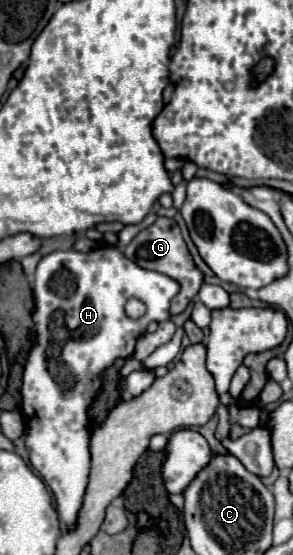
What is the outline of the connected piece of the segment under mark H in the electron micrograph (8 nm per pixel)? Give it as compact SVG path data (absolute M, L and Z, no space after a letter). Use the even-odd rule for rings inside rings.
M98 246L92 249L90 252L83 253L77 252L77 250L57 250L57 252L51 252L47 256L41 258L41 262L37 264L37 272L35 272L35 286L33 286L33 294L35 294L35 302L37 302L37 310L33 312L33 322L35 322L35 334L37 334L37 342L33 344L33 350L29 352L29 358L27 358L27 364L25 364L25 372L23 372L23 388L21 388L21 394L23 394L23 408L21 412L25 414L25 420L27 420L27 432L23 434L23 442L25 442L25 448L29 452L29 462L31 466L39 472L41 480L47 484L47 488L53 492L53 498L55 498L55 507L59 516L59 522L61 530L72 530L73 522L77 520L77 510L81 508L81 498L83 498L83 492L85 492L85 486L87 486L87 476L89 476L89 420L87 420L87 408L95 396L95 392L99 390L99 386L79 386L79 382L95 382L99 378L99 374L113 364L115 358L129 358L133 354L133 348L135 348L135 342L141 334L145 334L149 322L163 322L163 320L169 320L169 304L171 300L177 296L179 292L179 284L165 276L165 274L159 274L159 272L151 272L151 270L145 270L141 266L137 266L133 260L129 260L117 246ZM129 298L137 298L141 300L145 306L147 306L147 314L139 320L131 320L125 316L125 302Z

